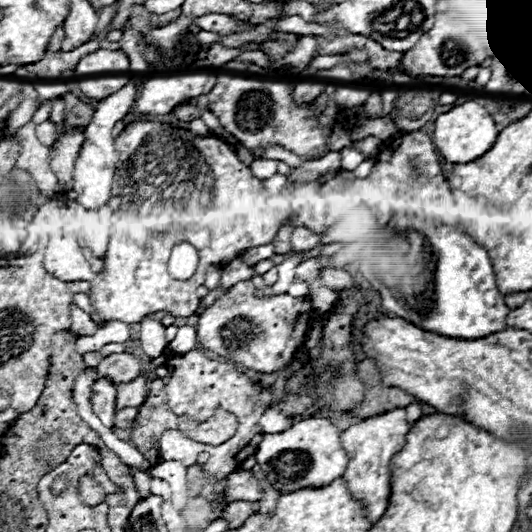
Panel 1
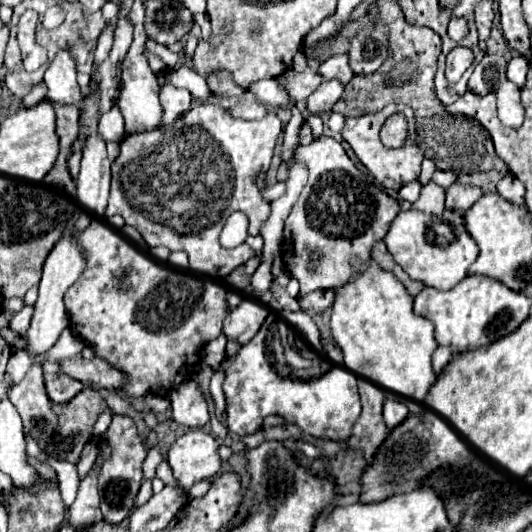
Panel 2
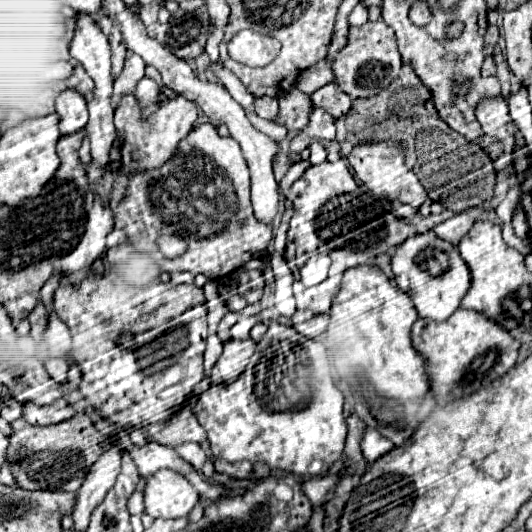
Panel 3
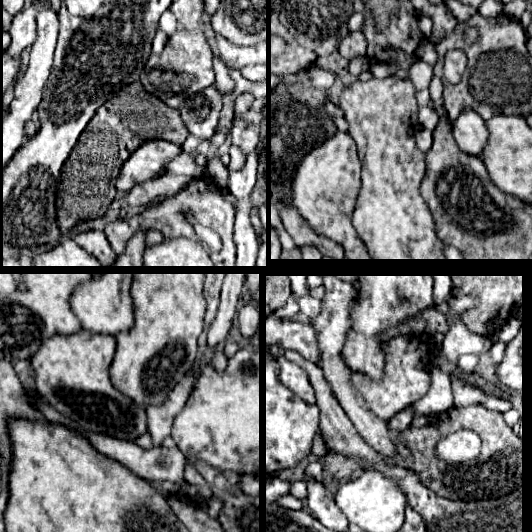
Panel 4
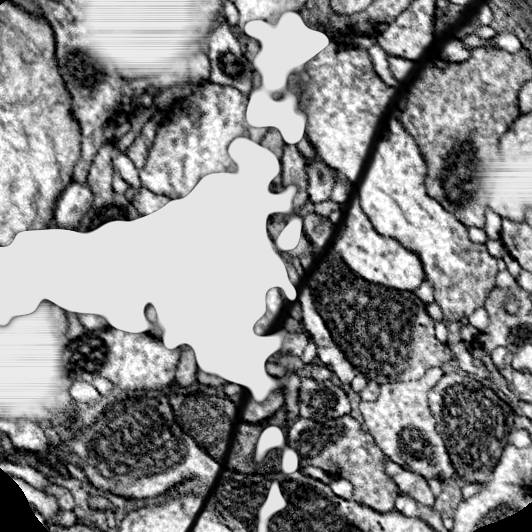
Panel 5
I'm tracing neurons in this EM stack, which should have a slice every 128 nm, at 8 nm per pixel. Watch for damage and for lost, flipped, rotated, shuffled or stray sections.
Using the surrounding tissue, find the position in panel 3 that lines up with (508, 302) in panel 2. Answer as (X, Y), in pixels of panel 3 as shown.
(506, 329)

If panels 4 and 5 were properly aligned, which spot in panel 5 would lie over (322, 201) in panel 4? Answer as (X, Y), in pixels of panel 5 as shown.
(357, 253)

